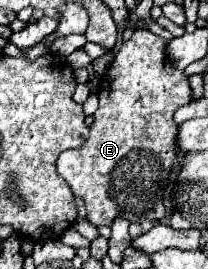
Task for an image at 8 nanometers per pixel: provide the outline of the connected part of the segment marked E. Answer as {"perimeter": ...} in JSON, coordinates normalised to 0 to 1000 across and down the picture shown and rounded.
{"perimeter":[[[654,108],[644,130],[587,160],[519,264],[500,271],[471,316],[481,398],[452,420],[452,457],[433,465],[433,509],[375,554],[327,554],[279,584],[279,643],[337,688],[346,717],[394,732],[413,755],[413,814],[462,844],[529,844],[558,807],[596,807],[625,829],[673,829],[692,814],[769,822],[788,807],[779,717],[827,606],[846,599],[846,494],[856,465],[827,450],[827,428],[856,398],[923,375],[923,331],[904,286],[837,257],[817,219],[788,197],[808,167],[798,145],[740,130],[712,108]]]}

